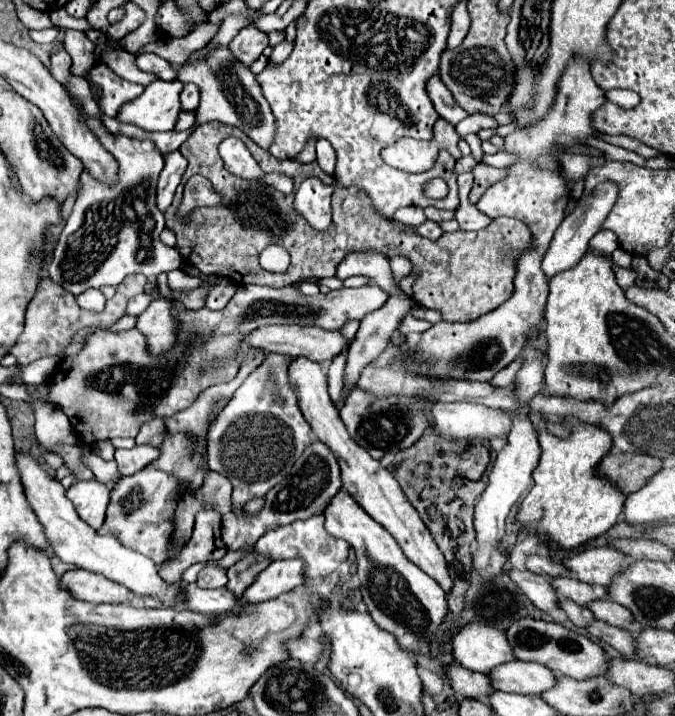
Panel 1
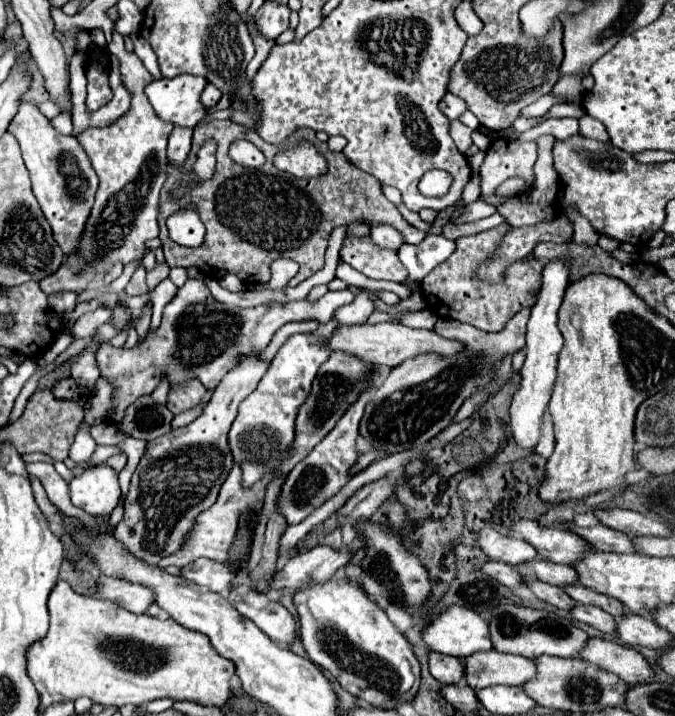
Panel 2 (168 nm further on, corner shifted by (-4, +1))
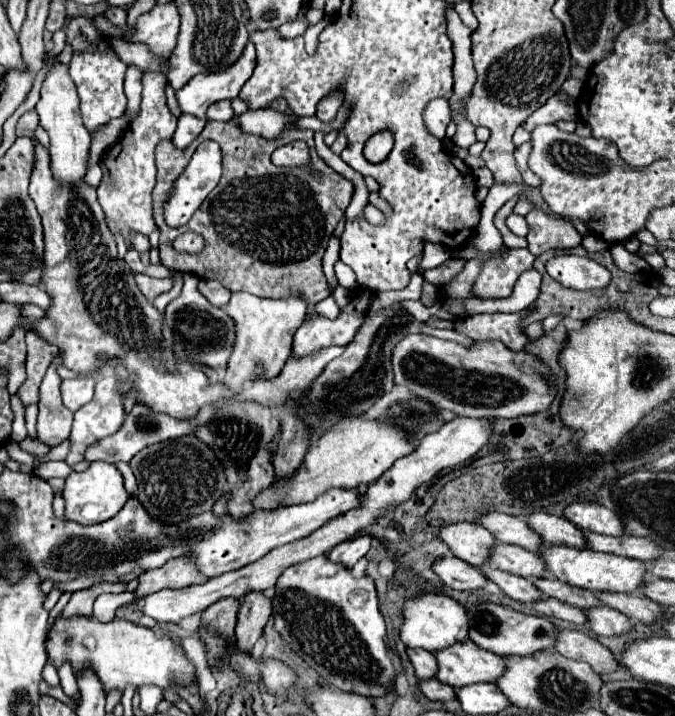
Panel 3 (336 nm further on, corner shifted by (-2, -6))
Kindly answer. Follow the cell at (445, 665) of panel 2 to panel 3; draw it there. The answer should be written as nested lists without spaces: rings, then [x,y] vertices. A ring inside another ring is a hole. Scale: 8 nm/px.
[[[406,649],[418,679],[432,679],[436,677],[436,657],[426,649]]]

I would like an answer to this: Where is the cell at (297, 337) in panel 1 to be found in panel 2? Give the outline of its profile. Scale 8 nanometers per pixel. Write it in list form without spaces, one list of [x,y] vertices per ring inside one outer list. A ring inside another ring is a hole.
[[[382,322],[382,324],[360,324],[360,326],[338,326],[336,332],[328,338],[328,348],[332,352],[348,352],[364,362],[384,364],[388,368],[398,366],[406,358],[412,358],[420,352],[436,352],[436,354],[456,354],[460,352],[460,344],[456,340],[446,340],[430,330],[414,330],[404,324],[396,322]]]

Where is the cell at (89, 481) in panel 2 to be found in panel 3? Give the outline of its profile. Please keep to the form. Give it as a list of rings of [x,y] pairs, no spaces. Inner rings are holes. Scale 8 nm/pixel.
[[[92,461],[86,471],[70,473],[66,477],[62,497],[66,501],[64,515],[68,521],[76,521],[80,525],[94,525],[94,523],[102,523],[106,519],[112,519],[126,505],[130,495],[124,489],[124,479],[120,475],[120,471],[112,463]]]

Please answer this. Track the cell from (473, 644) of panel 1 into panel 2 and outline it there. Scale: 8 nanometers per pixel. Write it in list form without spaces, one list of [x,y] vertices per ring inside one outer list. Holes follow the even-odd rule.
[[[450,606],[422,632],[422,636],[430,650],[460,660],[472,656],[472,652],[488,652],[494,648],[488,622],[462,606]]]

